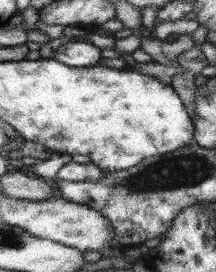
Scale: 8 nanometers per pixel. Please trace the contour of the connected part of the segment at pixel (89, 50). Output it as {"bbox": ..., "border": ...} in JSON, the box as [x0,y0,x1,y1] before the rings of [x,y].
{"bbox":[54,39,103,68],"border":[[[82,39],[71,40],[54,50],[54,59],[71,68],[96,66],[103,59],[100,48]]]}

